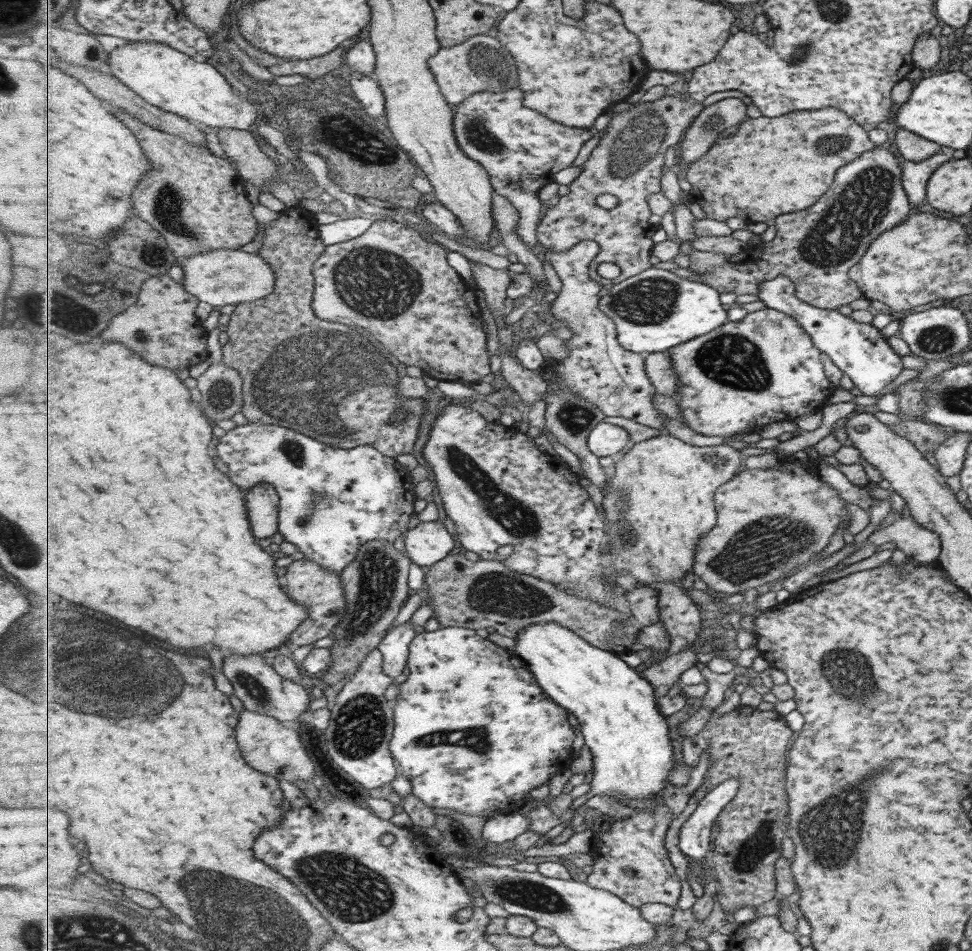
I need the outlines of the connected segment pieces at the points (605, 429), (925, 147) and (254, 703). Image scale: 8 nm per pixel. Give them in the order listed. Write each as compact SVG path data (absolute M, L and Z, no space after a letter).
M601 422L592 431L589 446L594 454L602 456L618 456L626 447L632 444L632 434L627 428Z
M897 128L895 144L904 159L909 162L923 162L942 151L940 144L921 138L902 128Z
M260 653L252 655L226 654L224 660L224 672L233 682L235 694L244 701L246 709L266 713L278 717L282 723L296 727L301 724L302 715L305 712L312 712L312 695L308 688L300 682L293 682L288 677L282 676L274 666L270 666Z

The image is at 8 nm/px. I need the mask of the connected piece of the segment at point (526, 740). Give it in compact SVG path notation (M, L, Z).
M444 627L436 632L424 631L419 634L411 645L411 658L409 660L411 674L404 684L402 684L402 694L393 703L395 706L396 730L395 738L391 744L394 758L399 761L403 768L403 774L410 777L414 782L414 793L428 805L434 808L451 808L457 812L476 816L493 818L497 814L504 812L527 812L527 807L531 804L530 792L542 784L548 784L550 776L556 776L561 772L566 772L564 768L572 766L572 750L576 742L576 732L570 724L568 711L565 706L558 704L552 697L546 696L546 691L539 683L535 675L529 670L528 664L516 653L498 646L496 642L480 636L476 629L466 627Z

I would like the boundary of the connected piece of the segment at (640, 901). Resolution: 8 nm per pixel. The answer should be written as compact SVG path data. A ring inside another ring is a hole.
M665 805L650 810L636 809L630 817L614 820L614 825L608 831L596 835L594 848L590 852L596 860L588 883L596 889L616 893L640 908L650 903L678 908L682 896L682 878L676 874L678 867L671 859L666 840L675 817L672 808Z

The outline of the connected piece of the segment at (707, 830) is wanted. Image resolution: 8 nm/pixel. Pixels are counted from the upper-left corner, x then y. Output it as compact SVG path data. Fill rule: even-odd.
M730 779L708 792L700 802L697 810L683 824L680 832L680 847L691 858L694 858L705 870L712 868L706 860L712 848L712 828L726 806L733 802L740 792L742 779Z

